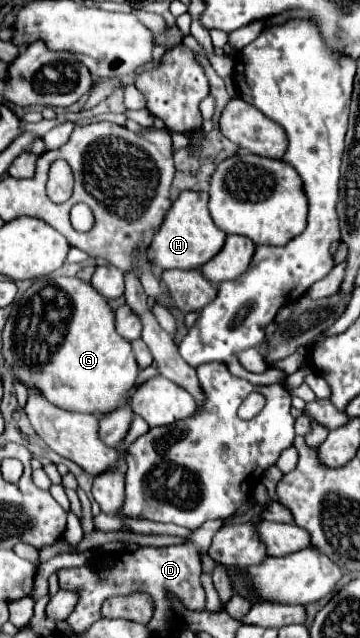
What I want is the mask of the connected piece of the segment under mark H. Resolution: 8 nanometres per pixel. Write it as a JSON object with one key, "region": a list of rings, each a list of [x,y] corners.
{"region":[[[201,191],[179,193],[147,251],[147,257],[153,265],[161,269],[199,269],[221,251],[227,233],[215,227],[215,223],[211,221],[211,215],[207,211],[207,201],[209,195]]]}

